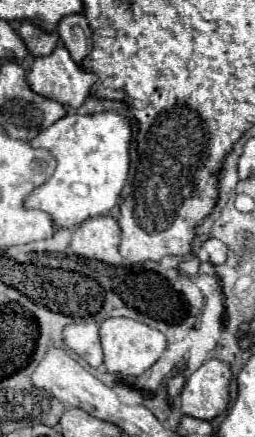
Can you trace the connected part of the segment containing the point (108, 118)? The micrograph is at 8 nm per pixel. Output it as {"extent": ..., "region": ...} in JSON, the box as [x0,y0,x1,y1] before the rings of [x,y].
{"extent":[26,111,132,229],"region":[[[114,111],[96,115],[68,113],[44,129],[30,141],[30,145],[50,151],[56,159],[56,171],[42,187],[36,187],[26,197],[26,209],[48,213],[52,223],[60,229],[70,229],[90,217],[106,215],[114,205],[118,205],[120,191],[128,181],[130,137],[132,131],[128,119]]]}

